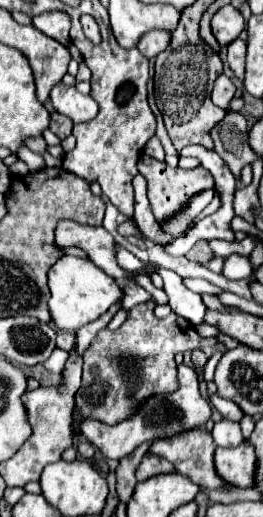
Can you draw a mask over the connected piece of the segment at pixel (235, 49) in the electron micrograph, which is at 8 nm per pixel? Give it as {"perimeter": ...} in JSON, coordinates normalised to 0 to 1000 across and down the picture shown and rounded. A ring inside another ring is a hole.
{"perimeter":[[[901,74],[863,89],[863,120],[916,157],[928,153],[932,141],[932,110],[935,110],[935,81]]]}

